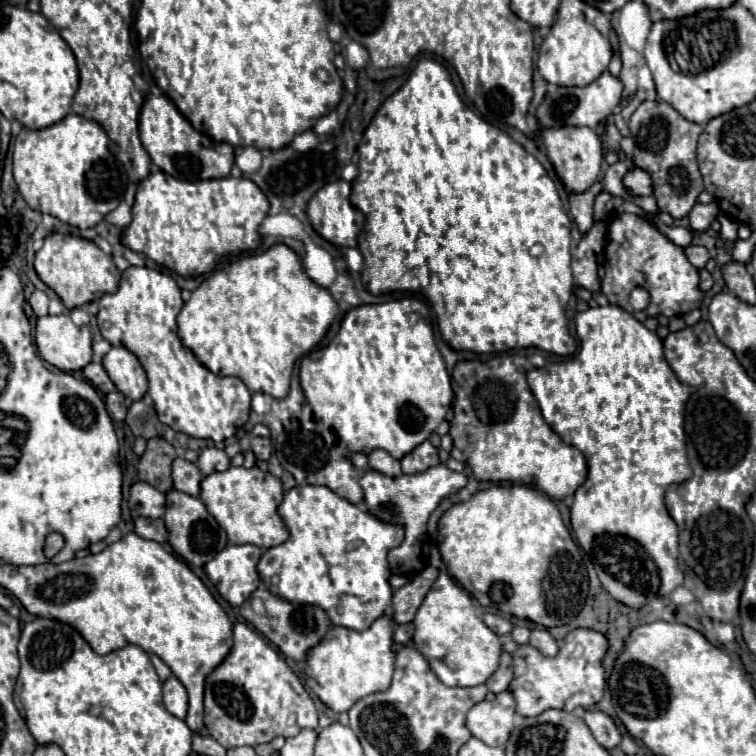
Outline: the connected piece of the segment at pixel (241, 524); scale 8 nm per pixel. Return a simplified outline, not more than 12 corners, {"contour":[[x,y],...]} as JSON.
{"contour":[[256,465],[204,477],[200,497],[234,545],[290,537],[282,481]]}

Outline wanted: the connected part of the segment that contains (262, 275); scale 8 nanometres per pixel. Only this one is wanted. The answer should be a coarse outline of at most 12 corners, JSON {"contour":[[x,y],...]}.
{"contour":[[284,243],[178,315],[214,375],[284,397],[338,315]]}

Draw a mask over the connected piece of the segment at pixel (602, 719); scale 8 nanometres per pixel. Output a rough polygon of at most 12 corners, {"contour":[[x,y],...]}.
{"contour":[[586,711],[584,721],[604,749],[620,743],[622,735],[612,717]]}

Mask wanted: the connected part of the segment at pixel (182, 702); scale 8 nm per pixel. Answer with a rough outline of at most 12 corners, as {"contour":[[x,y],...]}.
{"contour":[[174,675],[164,681],[164,705],[186,717],[188,695]]}

